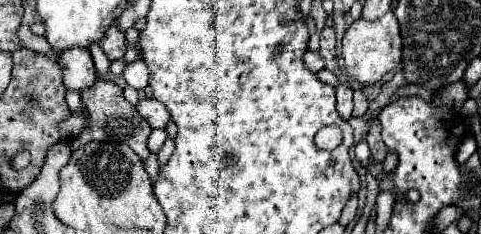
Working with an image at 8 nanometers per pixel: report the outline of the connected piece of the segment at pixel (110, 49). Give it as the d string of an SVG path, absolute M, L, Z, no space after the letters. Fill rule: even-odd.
M114 22L110 24L108 32L104 32L104 40L100 42L104 54L110 58L110 60L120 60L126 52L126 38L124 38L124 32L122 28Z

